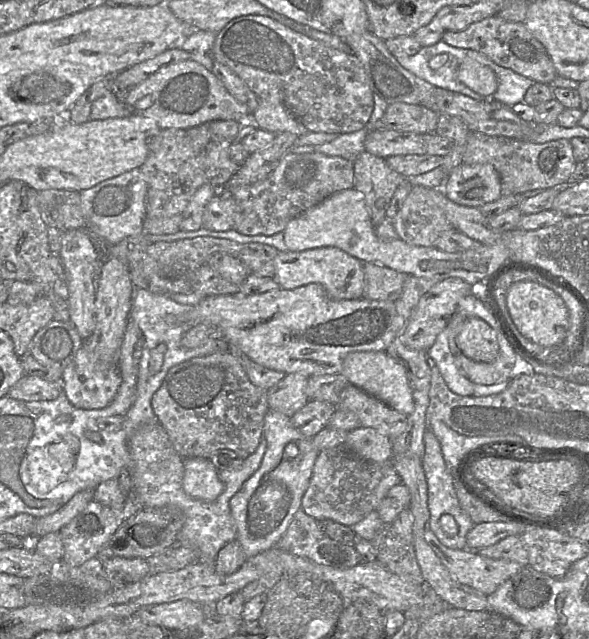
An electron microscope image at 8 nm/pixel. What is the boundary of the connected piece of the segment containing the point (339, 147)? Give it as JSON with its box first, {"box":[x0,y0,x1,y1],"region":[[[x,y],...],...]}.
{"box":[289,129,368,162],"region":[[[363,129],[347,134],[339,134],[334,140],[321,145],[302,145],[292,147],[289,152],[294,149],[309,147],[314,149],[314,152],[320,152],[327,156],[337,156],[354,162],[356,158],[365,151],[364,141],[367,137],[368,129]]]}

